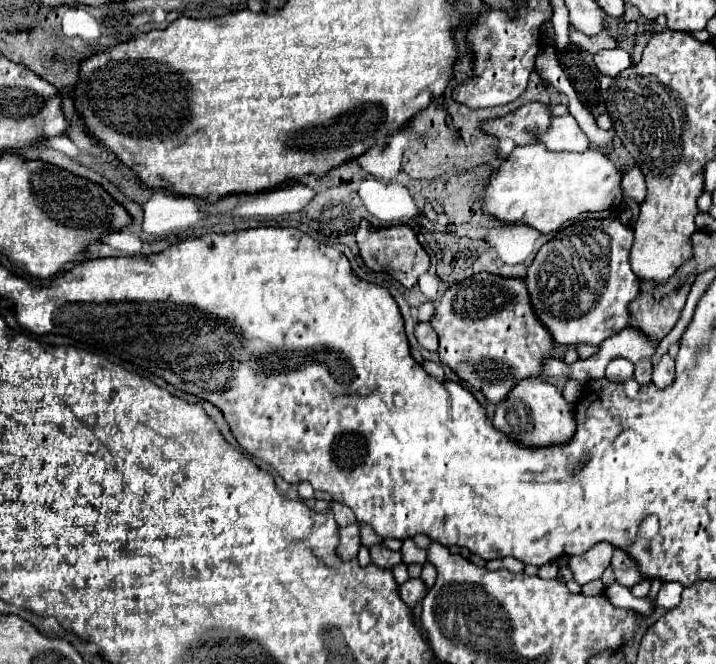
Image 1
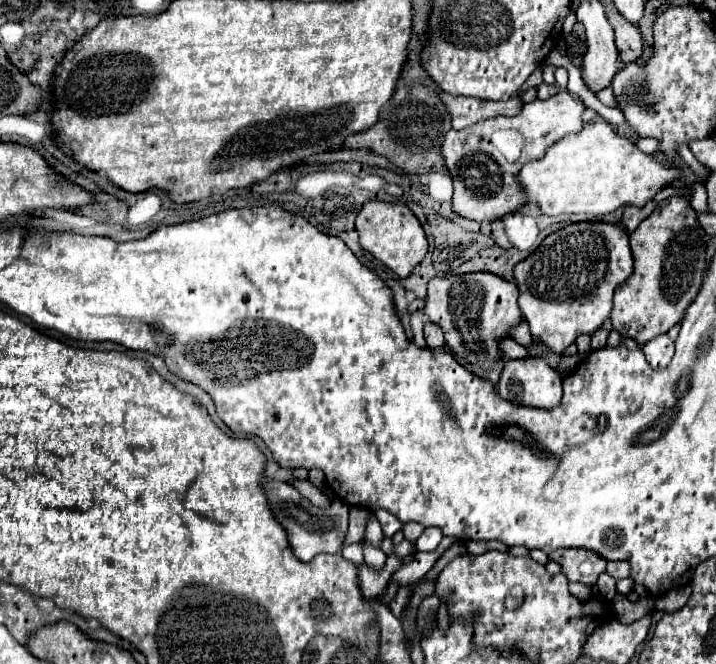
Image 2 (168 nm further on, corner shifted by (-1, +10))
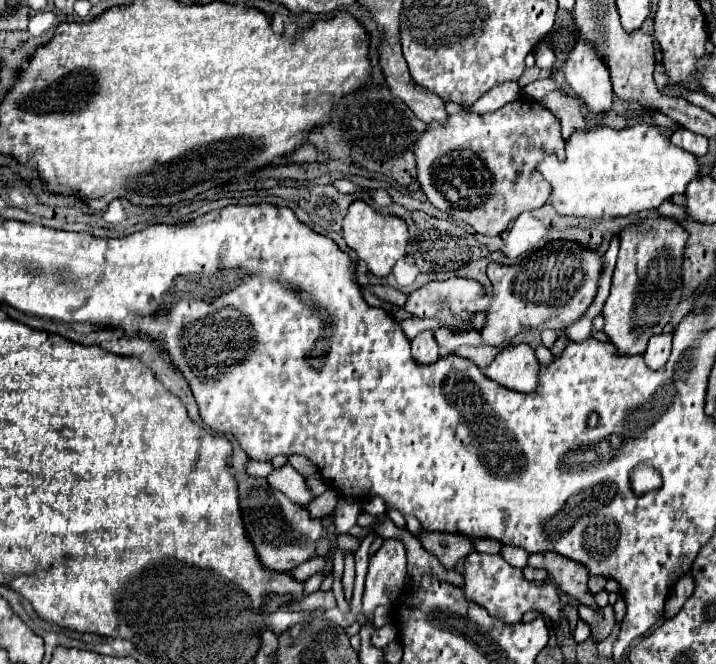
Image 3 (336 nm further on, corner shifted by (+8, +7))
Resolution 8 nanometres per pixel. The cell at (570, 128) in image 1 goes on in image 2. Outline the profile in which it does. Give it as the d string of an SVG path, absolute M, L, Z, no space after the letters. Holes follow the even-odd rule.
M559 91L545 101L525 103L523 109L513 117L487 119L463 131L451 129L441 145L441 157L455 187L451 209L465 219L491 223L527 205L527 195L523 193L523 185L519 185L515 175L519 175L519 169L525 163L543 157L543 153L555 141L569 133L577 133L583 127L583 109L585 105L579 99L567 91ZM491 161L497 167L491 167Z

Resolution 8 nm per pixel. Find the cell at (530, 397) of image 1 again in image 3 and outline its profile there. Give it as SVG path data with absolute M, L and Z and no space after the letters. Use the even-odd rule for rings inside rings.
M516 344L502 350L484 372L490 380L514 392L530 394L538 388L540 366L528 344Z

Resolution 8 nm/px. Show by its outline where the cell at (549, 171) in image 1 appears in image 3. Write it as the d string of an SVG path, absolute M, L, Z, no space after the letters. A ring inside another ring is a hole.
M650 122L634 124L622 130L614 130L604 124L594 124L586 130L574 130L572 136L566 140L564 154L566 154L564 160L560 160L556 154L548 154L536 166L544 180L552 186L548 202L562 216L586 216L602 220L608 216L616 218L638 214L642 210L654 210L670 196L682 194L692 178L698 178L696 156L670 144L670 140L664 134L660 134L660 130Z

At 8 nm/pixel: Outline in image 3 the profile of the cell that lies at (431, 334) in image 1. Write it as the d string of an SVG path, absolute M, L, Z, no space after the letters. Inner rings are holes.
M430 330L420 332L414 340L412 340L412 358L418 364L432 364L440 358L438 354L438 344L434 340L434 334Z

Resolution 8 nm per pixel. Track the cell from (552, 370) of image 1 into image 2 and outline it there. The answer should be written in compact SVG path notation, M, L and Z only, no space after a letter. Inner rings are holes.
M501 337L501 345L499 345L501 353L505 359L521 359L521 357L527 357L527 349L523 345L519 345L515 339L511 337Z

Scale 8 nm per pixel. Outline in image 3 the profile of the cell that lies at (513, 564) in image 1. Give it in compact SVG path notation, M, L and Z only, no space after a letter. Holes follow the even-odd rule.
M422 532L420 542L430 554L438 558L438 562L446 570L452 570L460 558L474 552L474 542L466 536L442 536L440 532Z

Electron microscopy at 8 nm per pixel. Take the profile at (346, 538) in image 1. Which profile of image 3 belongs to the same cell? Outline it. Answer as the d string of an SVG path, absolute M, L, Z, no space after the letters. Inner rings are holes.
M238 474L238 490L248 534L266 568L274 568L276 572L288 572L316 556L316 542L322 536L322 520L312 518L306 508L292 504L264 478L256 480L250 474Z

